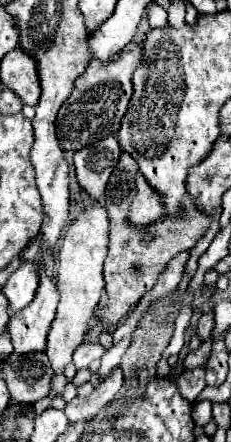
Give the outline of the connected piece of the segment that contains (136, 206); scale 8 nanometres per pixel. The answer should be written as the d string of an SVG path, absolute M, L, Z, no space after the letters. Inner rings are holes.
M137 175L137 195L131 203L131 211L129 211L129 225L131 227L149 227L153 225L163 213L161 213L161 205L159 205L159 197L155 191L151 191L149 183Z

